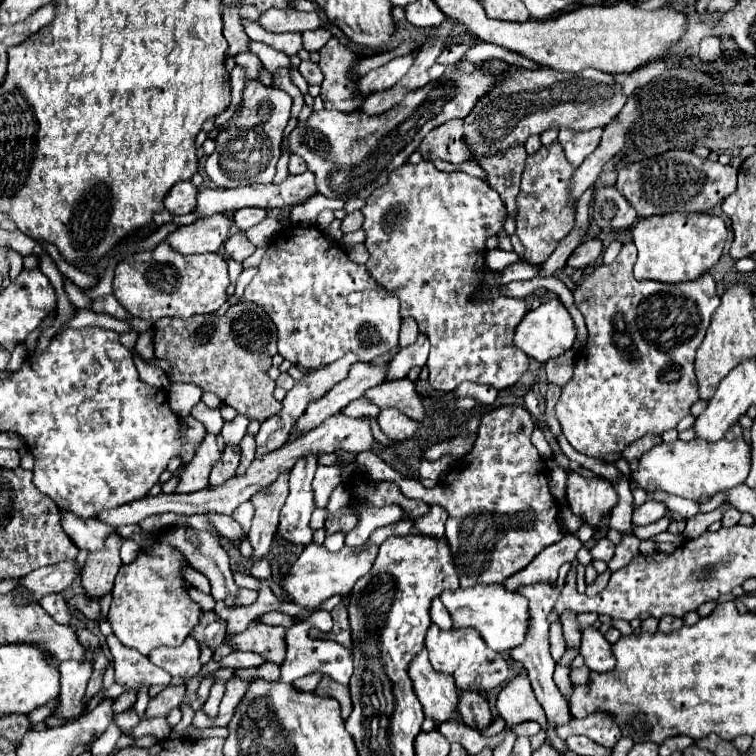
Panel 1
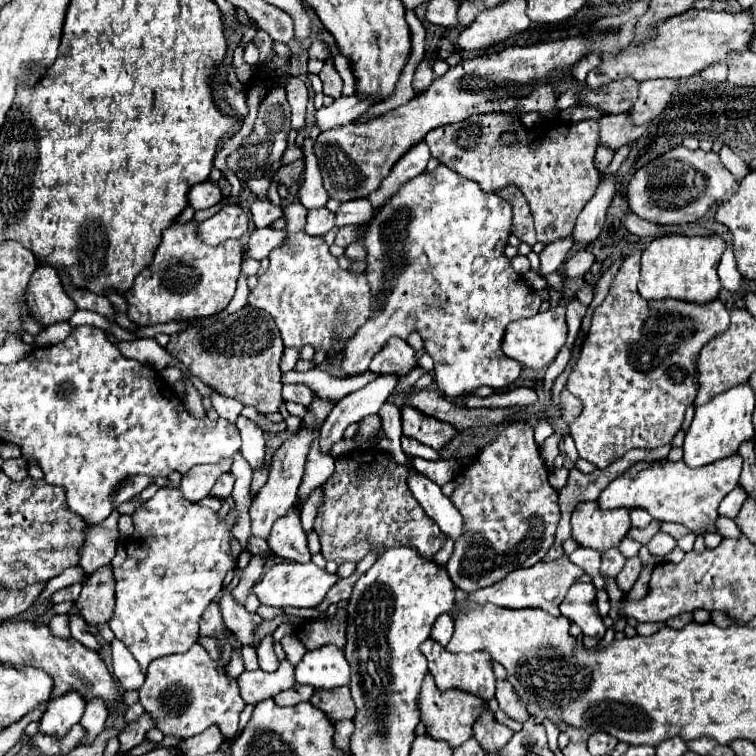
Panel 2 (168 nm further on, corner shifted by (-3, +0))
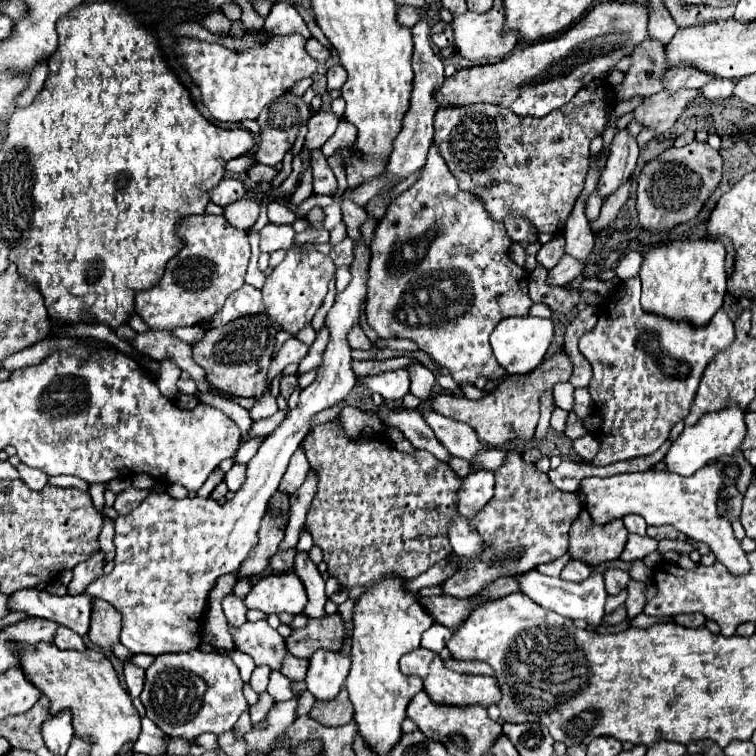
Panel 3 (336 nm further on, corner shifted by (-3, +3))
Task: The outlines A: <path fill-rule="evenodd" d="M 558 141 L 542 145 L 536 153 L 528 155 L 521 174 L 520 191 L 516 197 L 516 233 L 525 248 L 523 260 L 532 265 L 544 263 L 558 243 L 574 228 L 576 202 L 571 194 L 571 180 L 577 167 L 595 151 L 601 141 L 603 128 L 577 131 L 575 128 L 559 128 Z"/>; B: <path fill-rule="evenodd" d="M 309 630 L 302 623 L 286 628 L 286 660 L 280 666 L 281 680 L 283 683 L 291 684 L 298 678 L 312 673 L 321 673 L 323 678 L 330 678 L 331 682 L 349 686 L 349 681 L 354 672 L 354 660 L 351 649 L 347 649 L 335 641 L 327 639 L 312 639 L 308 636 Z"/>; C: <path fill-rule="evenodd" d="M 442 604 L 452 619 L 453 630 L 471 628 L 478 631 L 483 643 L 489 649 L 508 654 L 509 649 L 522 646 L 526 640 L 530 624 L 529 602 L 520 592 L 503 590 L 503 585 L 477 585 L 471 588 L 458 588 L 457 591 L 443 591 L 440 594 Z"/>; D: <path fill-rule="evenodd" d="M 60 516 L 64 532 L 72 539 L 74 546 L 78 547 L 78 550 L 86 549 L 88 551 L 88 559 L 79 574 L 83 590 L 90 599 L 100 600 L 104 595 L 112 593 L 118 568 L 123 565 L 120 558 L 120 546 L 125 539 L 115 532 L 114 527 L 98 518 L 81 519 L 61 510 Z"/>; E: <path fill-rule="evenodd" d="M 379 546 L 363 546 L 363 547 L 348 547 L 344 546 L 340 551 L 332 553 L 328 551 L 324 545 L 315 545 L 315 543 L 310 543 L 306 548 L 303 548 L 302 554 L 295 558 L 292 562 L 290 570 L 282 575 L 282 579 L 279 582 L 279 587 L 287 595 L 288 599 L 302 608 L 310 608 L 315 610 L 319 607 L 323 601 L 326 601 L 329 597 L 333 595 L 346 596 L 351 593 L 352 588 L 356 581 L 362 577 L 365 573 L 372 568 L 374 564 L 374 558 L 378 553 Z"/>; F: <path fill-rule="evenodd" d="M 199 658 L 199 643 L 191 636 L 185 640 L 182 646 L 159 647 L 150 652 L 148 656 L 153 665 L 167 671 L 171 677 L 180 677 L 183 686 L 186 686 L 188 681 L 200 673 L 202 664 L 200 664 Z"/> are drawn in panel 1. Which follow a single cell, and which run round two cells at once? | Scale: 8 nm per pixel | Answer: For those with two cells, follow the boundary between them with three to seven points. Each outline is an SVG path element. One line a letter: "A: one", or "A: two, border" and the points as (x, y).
A: two, border (558, 141), (558, 144), (563, 149), (565, 158), (576, 167)
B: one
C: one
D: two, border (114, 533), (105, 540), (98, 550), (88, 552)
E: one
F: one

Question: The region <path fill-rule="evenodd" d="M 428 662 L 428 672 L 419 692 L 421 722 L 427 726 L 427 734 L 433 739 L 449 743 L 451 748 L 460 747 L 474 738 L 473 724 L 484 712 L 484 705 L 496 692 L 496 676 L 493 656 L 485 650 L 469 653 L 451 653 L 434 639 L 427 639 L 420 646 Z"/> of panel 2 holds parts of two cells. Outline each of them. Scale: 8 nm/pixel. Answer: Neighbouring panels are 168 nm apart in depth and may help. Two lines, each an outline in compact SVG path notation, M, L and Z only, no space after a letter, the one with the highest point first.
M427 639L420 646L422 655L428 662L428 672L433 675L438 690L460 690L466 694L484 699L486 702L493 699L496 692L496 676L494 672L493 656L485 650L469 653L451 653L446 646L441 646L434 639Z
M426 672L419 692L419 709L421 712L421 722L427 726L427 734L433 739L442 740L449 743L451 748L460 747L468 739L474 738L473 724L480 718L484 712L484 699L475 697L475 695L466 694L466 691L460 690L438 690L434 682L433 675Z

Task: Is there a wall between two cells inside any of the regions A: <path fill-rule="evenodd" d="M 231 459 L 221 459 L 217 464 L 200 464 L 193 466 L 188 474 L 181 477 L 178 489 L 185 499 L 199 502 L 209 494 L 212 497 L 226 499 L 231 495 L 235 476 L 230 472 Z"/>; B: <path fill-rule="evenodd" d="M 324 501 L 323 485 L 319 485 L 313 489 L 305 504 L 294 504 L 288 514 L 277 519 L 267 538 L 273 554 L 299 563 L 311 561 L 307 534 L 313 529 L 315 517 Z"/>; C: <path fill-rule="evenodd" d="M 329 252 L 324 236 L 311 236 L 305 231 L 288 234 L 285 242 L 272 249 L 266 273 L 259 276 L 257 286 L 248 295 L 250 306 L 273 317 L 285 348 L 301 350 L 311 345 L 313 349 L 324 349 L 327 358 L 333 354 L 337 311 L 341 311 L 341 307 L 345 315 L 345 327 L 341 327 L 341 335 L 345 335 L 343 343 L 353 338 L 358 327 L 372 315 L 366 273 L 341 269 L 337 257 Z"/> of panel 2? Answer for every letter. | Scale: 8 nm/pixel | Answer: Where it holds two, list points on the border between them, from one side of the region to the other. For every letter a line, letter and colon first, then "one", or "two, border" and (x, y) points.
A: two, border (229, 472), (223, 472), (216, 479), (210, 488), (210, 493)
B: two, border (301, 505), (300, 525), (307, 533)
C: one

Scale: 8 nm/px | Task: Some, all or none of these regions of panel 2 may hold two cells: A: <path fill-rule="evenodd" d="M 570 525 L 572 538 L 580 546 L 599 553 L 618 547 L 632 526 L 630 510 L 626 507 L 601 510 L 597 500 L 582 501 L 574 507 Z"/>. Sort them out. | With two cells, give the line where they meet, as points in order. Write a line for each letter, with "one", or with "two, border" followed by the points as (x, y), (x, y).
A: one

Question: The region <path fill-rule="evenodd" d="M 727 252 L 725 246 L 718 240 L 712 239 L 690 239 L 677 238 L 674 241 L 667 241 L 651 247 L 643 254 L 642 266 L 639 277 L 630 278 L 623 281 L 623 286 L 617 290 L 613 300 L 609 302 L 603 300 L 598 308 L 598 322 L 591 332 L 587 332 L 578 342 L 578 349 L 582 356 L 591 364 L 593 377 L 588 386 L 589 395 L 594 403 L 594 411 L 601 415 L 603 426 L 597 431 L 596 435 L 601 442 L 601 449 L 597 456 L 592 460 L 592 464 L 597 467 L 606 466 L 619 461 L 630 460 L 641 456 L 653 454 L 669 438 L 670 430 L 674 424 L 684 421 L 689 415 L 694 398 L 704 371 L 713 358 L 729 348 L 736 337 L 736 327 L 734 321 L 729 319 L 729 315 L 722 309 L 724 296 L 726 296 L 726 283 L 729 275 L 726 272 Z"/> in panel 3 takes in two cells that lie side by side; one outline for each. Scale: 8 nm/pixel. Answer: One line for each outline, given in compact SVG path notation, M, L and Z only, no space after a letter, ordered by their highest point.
M677 238L651 247L643 254L639 277L642 283L641 306L643 311L653 313L675 321L685 321L692 327L705 327L722 309L726 296L726 283L729 275L726 272L727 252L718 240Z
M641 278L623 281L613 300L603 300L598 308L598 322L578 342L582 356L591 364L593 377L588 386L594 411L601 415L603 426L596 435L601 449L592 460L597 467L653 454L669 438L674 424L689 415L704 371L713 358L729 348L736 337L734 321L720 309L705 327L692 327L685 321L675 321L643 311L640 303Z

